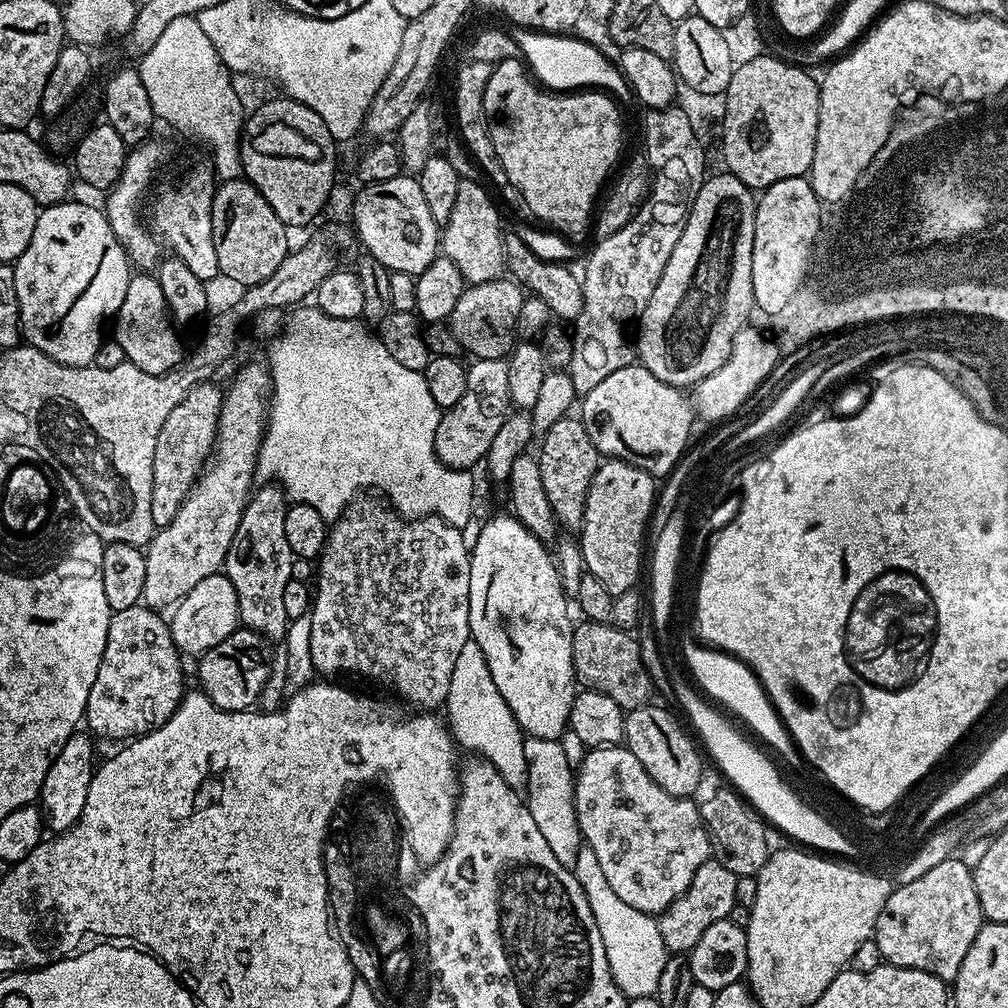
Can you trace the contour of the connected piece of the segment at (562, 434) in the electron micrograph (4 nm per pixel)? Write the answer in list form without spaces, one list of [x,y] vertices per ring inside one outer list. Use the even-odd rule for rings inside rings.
[[[575,415],[563,416],[558,422],[550,426],[542,434],[544,440],[540,444],[538,461],[541,468],[542,487],[546,498],[552,507],[557,525],[564,524],[572,530],[579,529],[584,521],[584,507],[586,506],[586,490],[590,490],[590,482],[596,473],[596,467],[602,463],[600,451],[590,442],[586,434],[584,421]]]

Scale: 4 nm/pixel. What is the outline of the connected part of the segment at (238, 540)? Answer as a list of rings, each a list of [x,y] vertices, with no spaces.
[[[268,482],[260,487],[248,498],[222,572],[238,594],[240,624],[263,636],[265,641],[280,642],[290,623],[286,614],[286,582],[294,579],[294,557],[290,542],[286,542],[286,510],[290,501],[279,483]]]

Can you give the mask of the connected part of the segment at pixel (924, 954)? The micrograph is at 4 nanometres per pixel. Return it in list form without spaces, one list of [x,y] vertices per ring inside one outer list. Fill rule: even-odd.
[[[951,858],[942,862],[916,882],[893,887],[886,906],[878,914],[874,933],[883,963],[929,972],[945,982],[955,981],[958,966],[962,966],[962,958],[966,958],[966,950],[970,950],[970,942],[974,942],[981,924],[985,923],[984,912],[978,902],[978,892],[974,890],[972,868],[958,859]]]

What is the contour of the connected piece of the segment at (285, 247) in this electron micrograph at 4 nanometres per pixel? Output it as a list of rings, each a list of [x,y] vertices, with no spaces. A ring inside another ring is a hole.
[[[247,178],[225,180],[217,187],[212,195],[212,229],[220,276],[241,286],[266,282],[290,251],[289,229]]]

